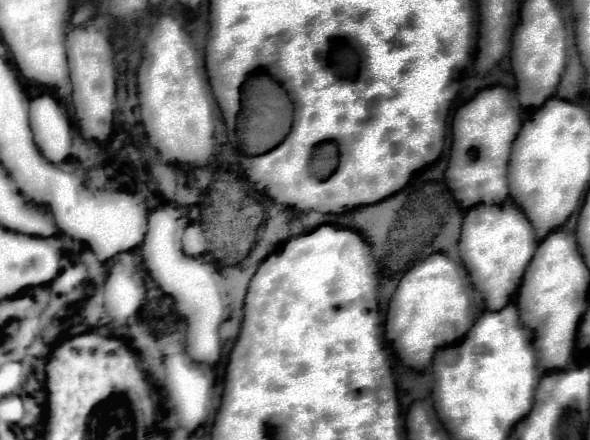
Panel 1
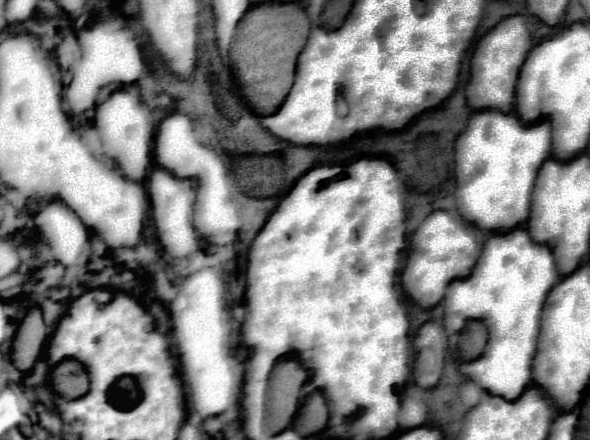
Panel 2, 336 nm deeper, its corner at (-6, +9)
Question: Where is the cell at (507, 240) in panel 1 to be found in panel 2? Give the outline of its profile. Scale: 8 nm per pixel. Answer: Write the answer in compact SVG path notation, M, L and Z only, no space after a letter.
M476 110L468 118L466 130L458 134L454 146L454 170L456 170L456 206L464 220L476 224L482 230L494 232L494 228L510 228L510 224L522 224L530 214L530 192L534 188L534 176L542 166L542 160L550 156L550 120L542 118L534 124L524 124L514 112L500 110Z

